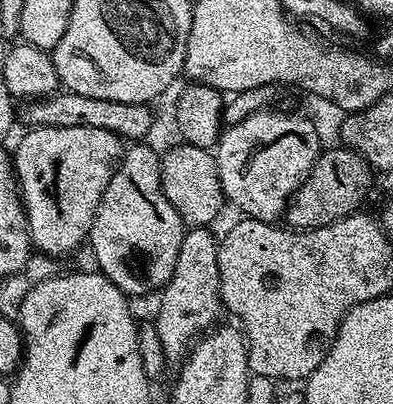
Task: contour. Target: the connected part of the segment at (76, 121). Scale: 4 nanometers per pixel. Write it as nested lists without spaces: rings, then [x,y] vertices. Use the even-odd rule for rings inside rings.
[[[56,92],[50,94],[48,98],[32,98],[24,101],[21,106],[21,118],[28,123],[28,127],[36,126],[52,126],[53,128],[105,128],[109,132],[113,132],[121,140],[143,140],[147,133],[151,130],[151,109],[147,104],[134,102],[133,104],[125,104],[117,100],[93,100],[93,96],[81,96],[80,94],[72,94],[70,92]]]

